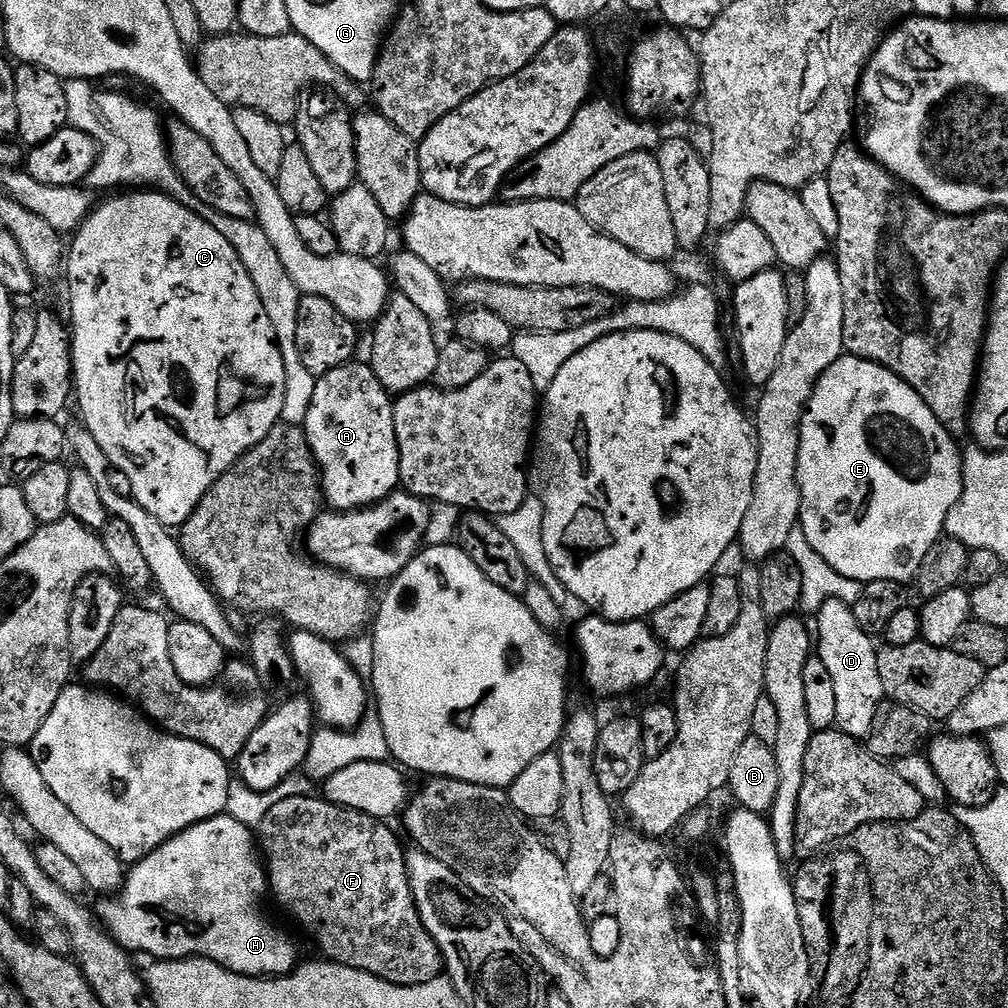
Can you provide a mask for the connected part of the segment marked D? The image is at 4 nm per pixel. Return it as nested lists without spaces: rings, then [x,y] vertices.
[[[831,600],[815,613],[814,640],[818,645],[818,655],[826,662],[834,681],[834,691],[838,697],[838,718],[836,728],[848,736],[867,738],[874,726],[876,712],[885,703],[886,697],[882,686],[882,674],[878,674],[878,648],[873,637],[858,626],[854,618],[852,605],[841,600]]]

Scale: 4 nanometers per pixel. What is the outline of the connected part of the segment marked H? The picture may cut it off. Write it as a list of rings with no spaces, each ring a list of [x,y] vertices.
[[[221,814],[171,836],[149,856],[127,869],[118,894],[104,898],[98,919],[129,953],[145,952],[156,960],[212,960],[243,976],[287,976],[297,967],[296,944],[279,932],[264,913],[268,878],[253,829]]]

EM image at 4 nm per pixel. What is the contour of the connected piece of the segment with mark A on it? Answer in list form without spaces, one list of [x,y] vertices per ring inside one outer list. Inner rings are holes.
[[[367,363],[343,364],[338,366],[338,370],[330,370],[330,374],[317,379],[314,399],[310,402],[310,410],[306,413],[302,427],[312,456],[316,459],[322,496],[329,509],[354,512],[358,508],[369,508],[401,487],[393,403],[393,397],[382,386],[382,382],[378,382],[374,370]]]

